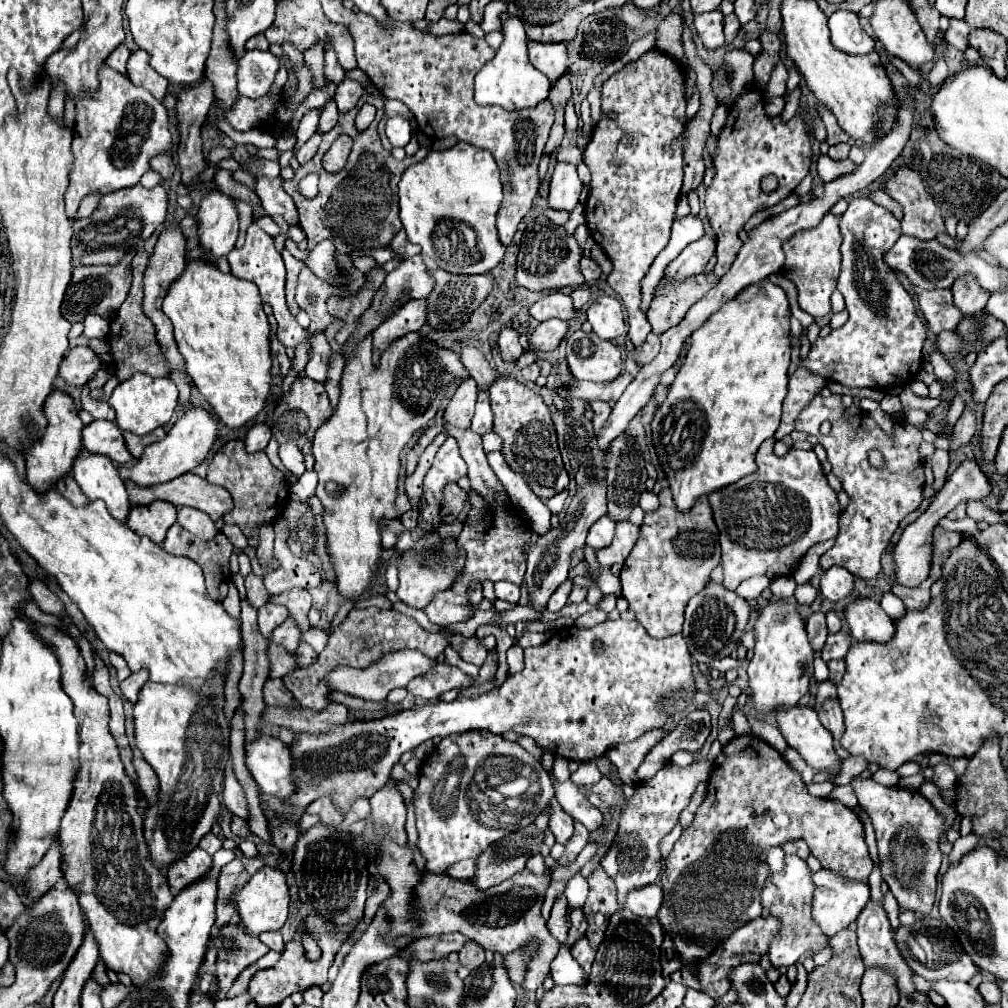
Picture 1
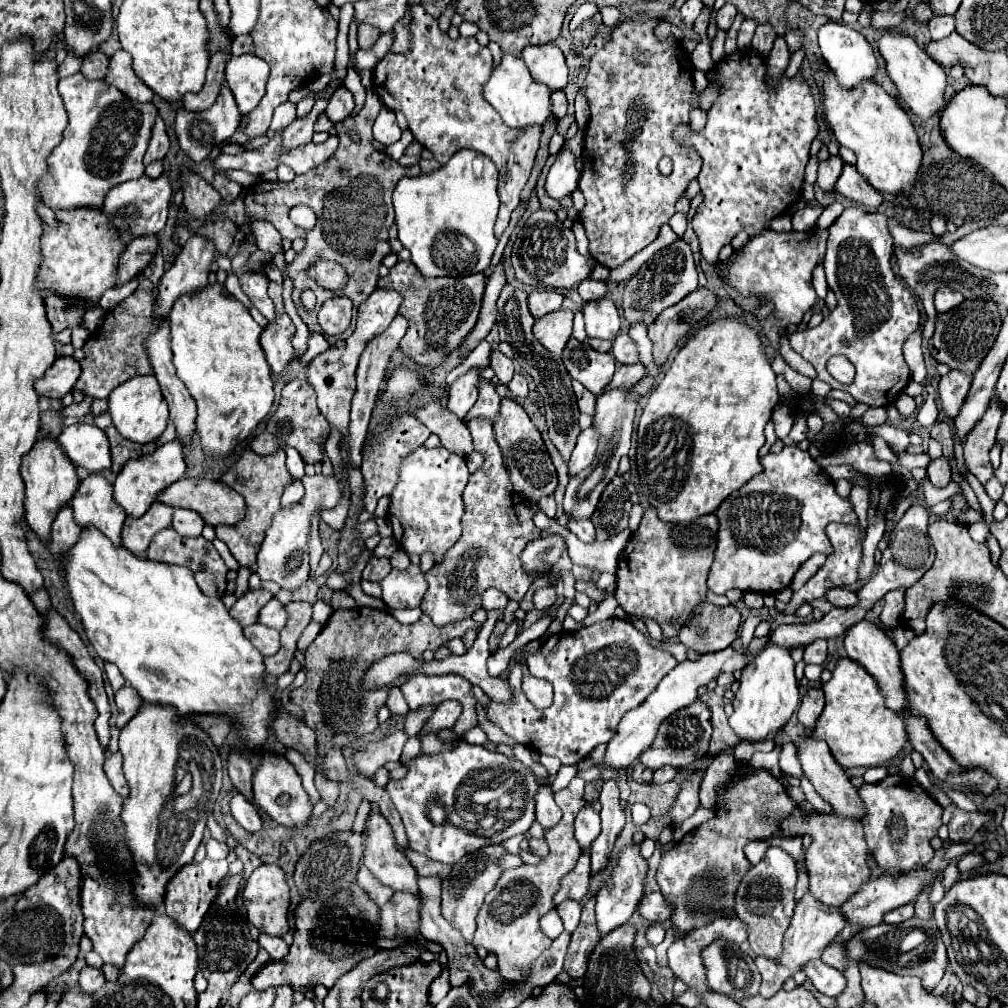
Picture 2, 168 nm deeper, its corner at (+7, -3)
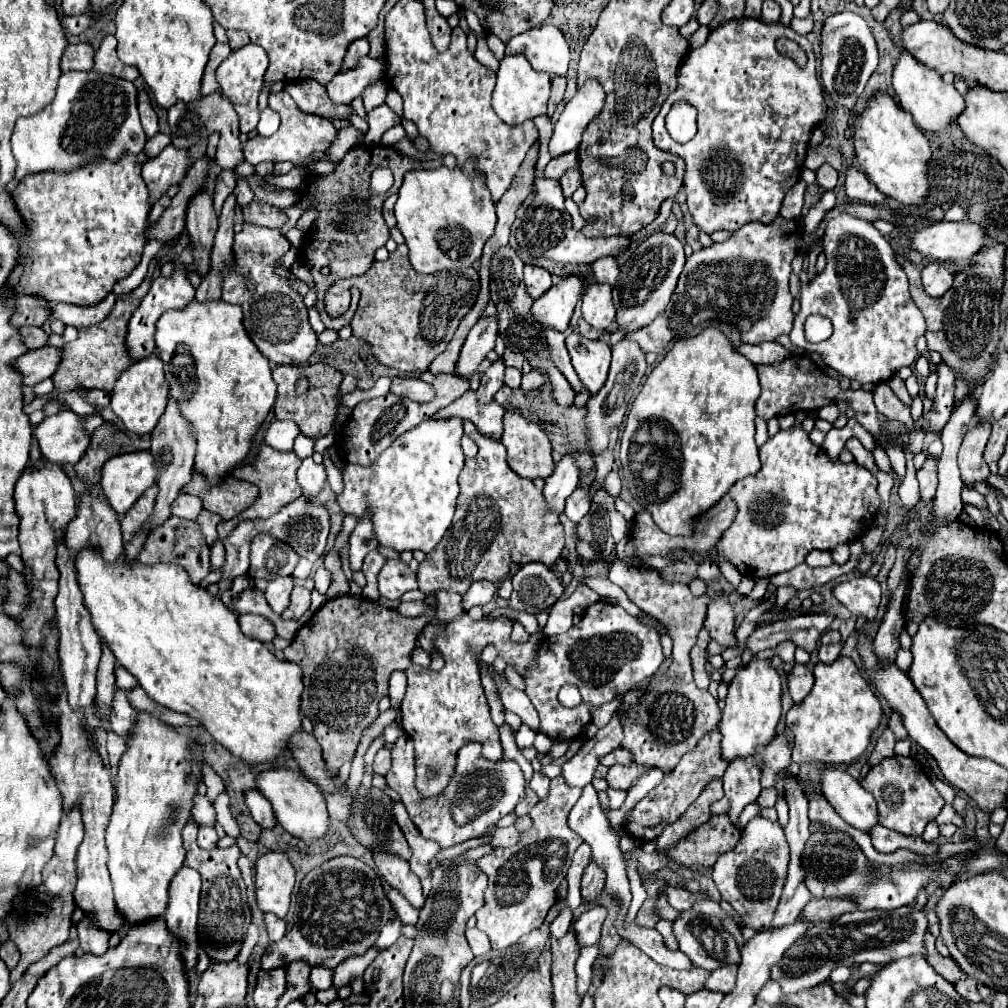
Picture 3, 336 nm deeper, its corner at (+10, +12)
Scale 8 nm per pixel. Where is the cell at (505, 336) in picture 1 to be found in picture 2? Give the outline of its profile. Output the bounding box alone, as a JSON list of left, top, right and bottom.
[490,349,514,385]

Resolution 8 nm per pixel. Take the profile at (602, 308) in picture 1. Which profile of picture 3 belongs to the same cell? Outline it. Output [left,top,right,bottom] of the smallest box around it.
[581,284,615,330]

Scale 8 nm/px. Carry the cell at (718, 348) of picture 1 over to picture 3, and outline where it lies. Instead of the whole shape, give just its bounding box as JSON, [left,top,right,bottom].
[619,328,761,536]

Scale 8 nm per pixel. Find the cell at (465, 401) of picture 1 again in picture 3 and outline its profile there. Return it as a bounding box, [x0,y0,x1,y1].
[457,316,497,376]

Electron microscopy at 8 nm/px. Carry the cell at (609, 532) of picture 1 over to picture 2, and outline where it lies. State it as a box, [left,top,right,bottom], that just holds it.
[568,519,596,543]

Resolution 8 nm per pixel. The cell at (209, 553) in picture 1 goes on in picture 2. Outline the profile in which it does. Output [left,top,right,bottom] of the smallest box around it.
[148,527,226,597]

